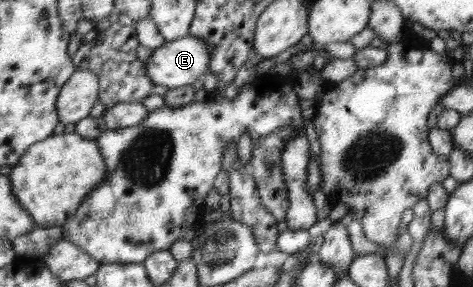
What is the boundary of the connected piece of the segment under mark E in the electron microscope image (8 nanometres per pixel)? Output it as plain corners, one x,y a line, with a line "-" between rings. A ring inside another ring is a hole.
193,35
165,41
165,45
153,49
147,63
148,74
157,85
168,88
192,85
211,66
211,45

